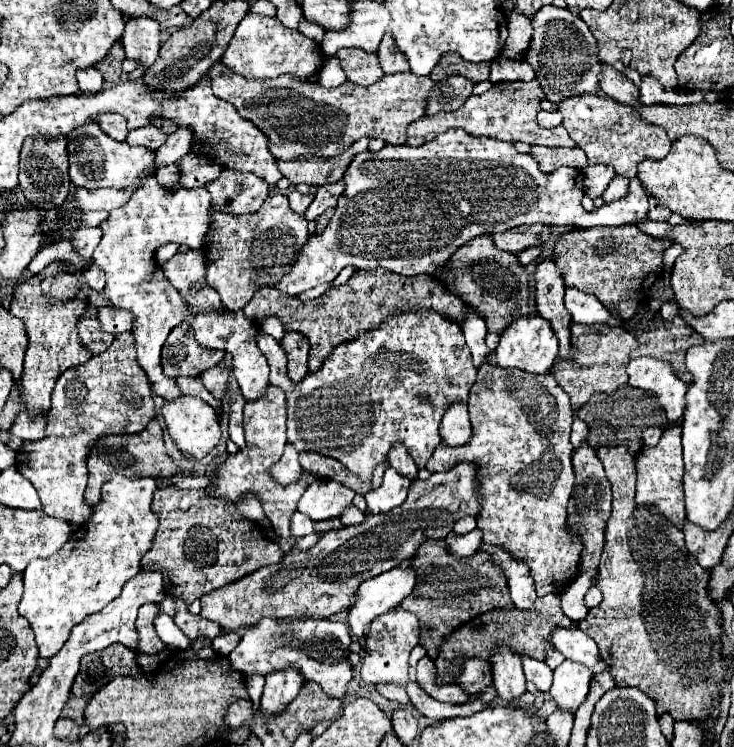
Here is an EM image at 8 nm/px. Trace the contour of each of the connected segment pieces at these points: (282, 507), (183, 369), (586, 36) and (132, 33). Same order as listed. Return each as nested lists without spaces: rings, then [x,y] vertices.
[[[269,385],[261,399],[247,401],[245,409],[243,409],[243,429],[245,429],[247,445],[245,445],[245,449],[239,449],[237,455],[227,455],[227,459],[219,467],[217,467],[215,459],[209,461],[207,473],[205,473],[209,477],[209,485],[205,487],[205,493],[209,493],[211,497],[221,497],[221,499],[233,501],[233,503],[237,503],[241,497],[253,493],[261,501],[263,513],[267,515],[275,533],[279,535],[281,549],[287,553],[295,541],[295,537],[289,531],[289,519],[297,511],[295,507],[297,507],[297,501],[301,499],[301,495],[305,493],[305,487],[309,487],[309,483],[313,479],[317,479],[317,475],[303,471],[301,479],[291,485],[281,485],[269,475],[269,467],[273,463],[277,463],[277,459],[283,455],[283,449],[287,445],[285,419],[287,419],[285,391],[281,391],[279,387]]]
[[[189,323],[177,325],[169,339],[165,341],[161,363],[163,373],[167,377],[201,377],[209,367],[217,365],[225,357],[225,351],[213,351],[201,347],[193,335],[193,327]]]
[[[553,5],[543,7],[533,17],[533,41],[527,51],[527,61],[537,73],[537,79],[551,103],[561,103],[567,97],[595,93],[599,87],[601,67],[597,63],[597,43],[585,21],[571,15],[567,9]]]
[[[137,17],[127,21],[121,43],[125,47],[127,57],[141,63],[141,67],[128,74],[129,80],[135,81],[142,77],[145,69],[149,69],[155,63],[161,47],[159,35],[161,35],[161,27],[151,17]]]

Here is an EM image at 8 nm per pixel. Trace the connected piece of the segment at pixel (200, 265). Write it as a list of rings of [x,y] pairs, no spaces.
[[[191,249],[185,253],[175,253],[169,261],[161,265],[165,277],[175,289],[179,289],[185,303],[189,305],[189,311],[193,313],[223,309],[219,295],[205,281],[205,263],[205,253],[201,249]]]

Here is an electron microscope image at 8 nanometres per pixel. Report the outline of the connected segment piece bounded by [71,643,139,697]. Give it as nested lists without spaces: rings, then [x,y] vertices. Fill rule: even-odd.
[[[113,645],[99,653],[89,653],[81,659],[79,675],[73,683],[73,695],[93,695],[119,675],[137,675],[137,653],[125,645]]]

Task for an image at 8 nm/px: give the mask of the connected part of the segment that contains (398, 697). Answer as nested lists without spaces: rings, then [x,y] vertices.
[[[381,683],[381,685],[375,685],[375,691],[381,693],[383,697],[391,699],[391,701],[397,701],[397,703],[401,703],[401,705],[409,705],[409,697],[405,695],[405,687],[401,687],[401,685]]]

